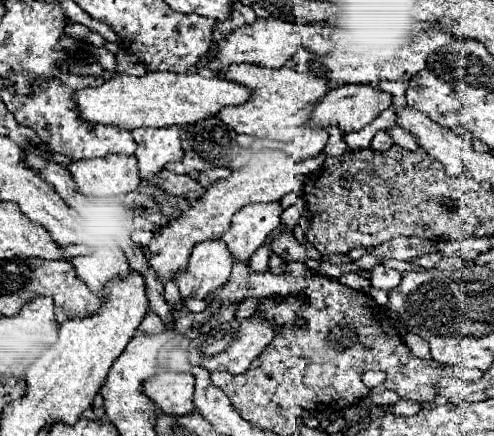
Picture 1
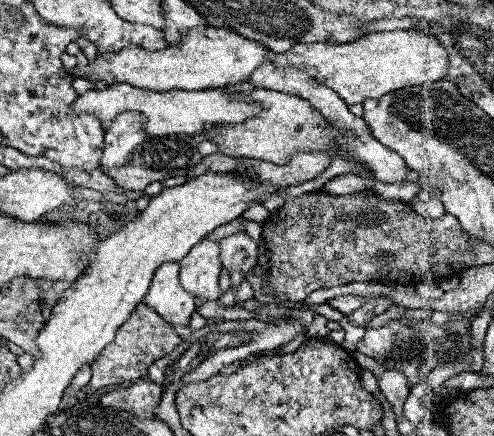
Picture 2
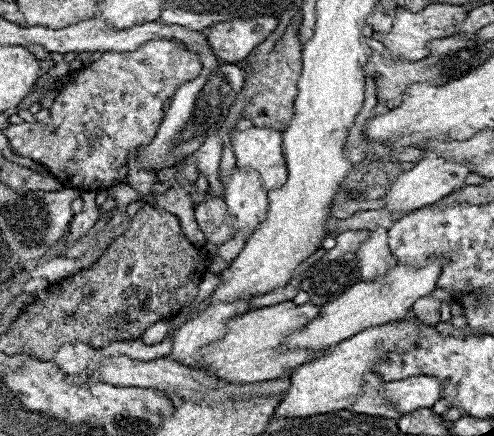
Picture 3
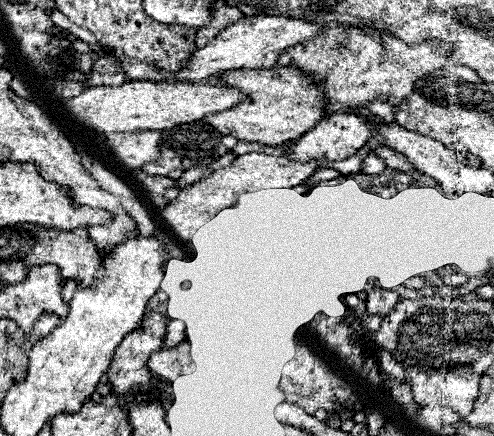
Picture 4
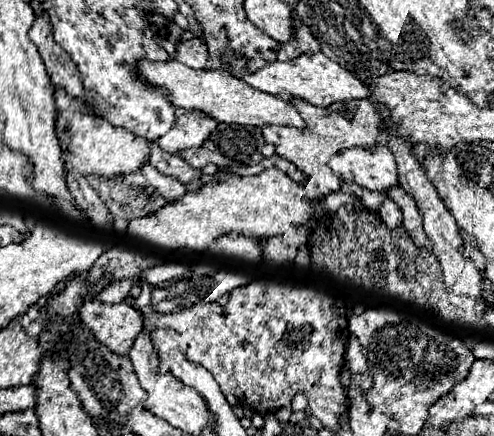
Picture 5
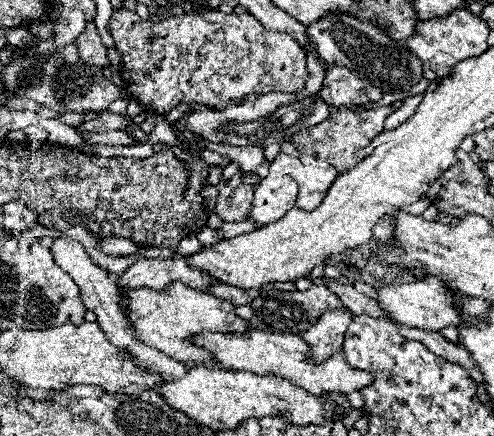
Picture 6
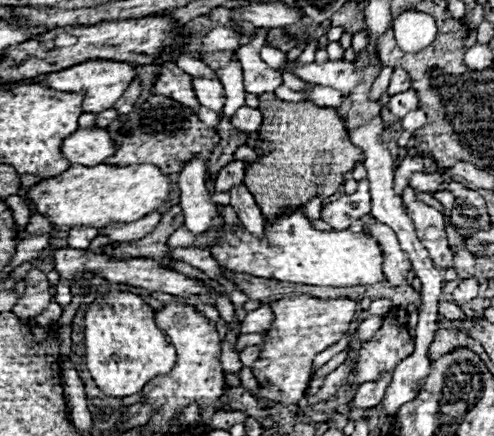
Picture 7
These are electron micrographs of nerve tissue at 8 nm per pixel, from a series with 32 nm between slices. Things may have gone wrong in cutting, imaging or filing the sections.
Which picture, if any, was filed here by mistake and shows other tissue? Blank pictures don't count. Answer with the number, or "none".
7

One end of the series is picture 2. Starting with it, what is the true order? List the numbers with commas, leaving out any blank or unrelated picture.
2, 6, 3, 5, 4, 1

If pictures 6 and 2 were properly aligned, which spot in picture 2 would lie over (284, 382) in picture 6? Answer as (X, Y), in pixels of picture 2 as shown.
(153, 87)

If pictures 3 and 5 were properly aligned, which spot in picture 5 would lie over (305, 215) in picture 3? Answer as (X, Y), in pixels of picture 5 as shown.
(197, 208)

